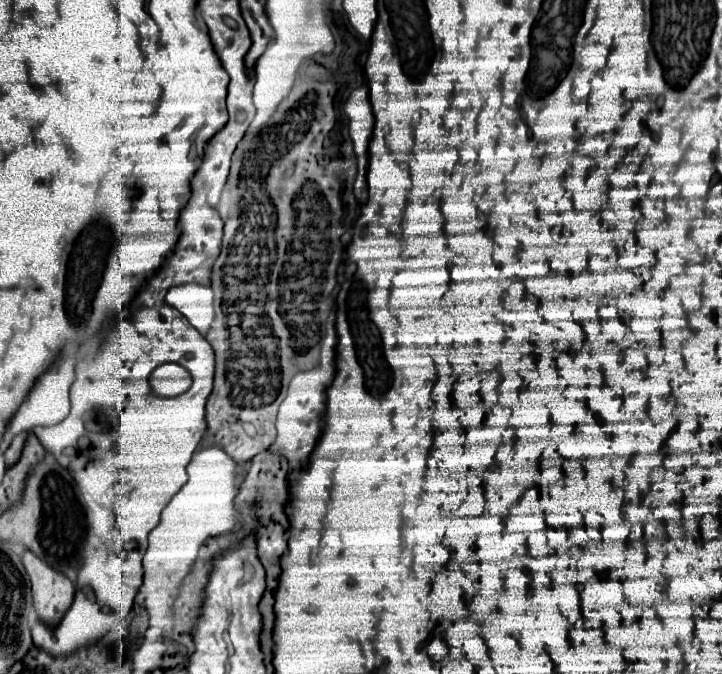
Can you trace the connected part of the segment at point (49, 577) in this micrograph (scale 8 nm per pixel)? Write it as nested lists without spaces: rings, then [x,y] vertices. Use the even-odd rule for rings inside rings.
[[[31,551],[23,553],[23,567],[31,579],[31,593],[39,619],[49,629],[55,629],[65,609],[73,603],[75,585]]]

